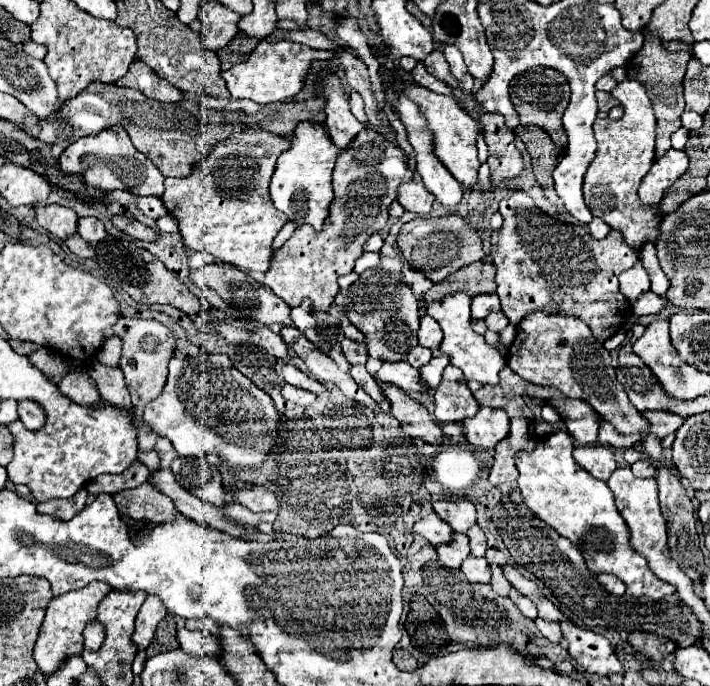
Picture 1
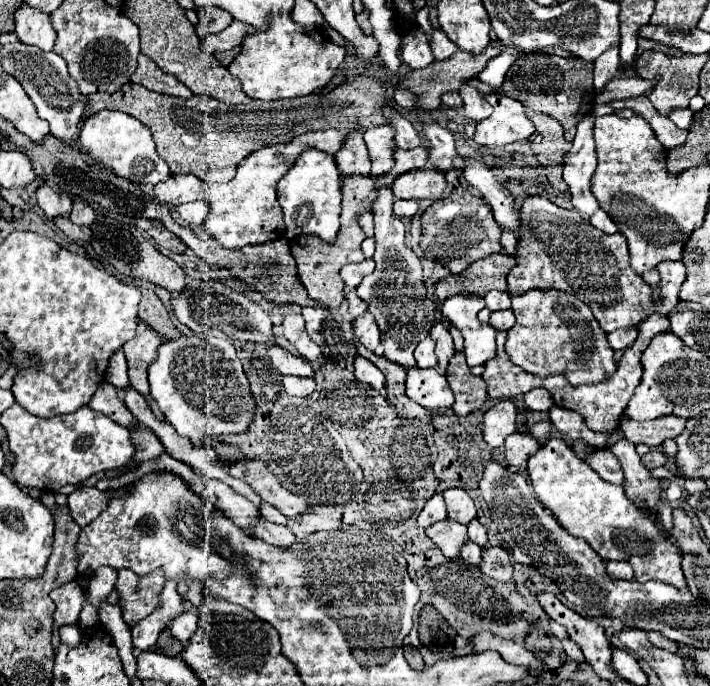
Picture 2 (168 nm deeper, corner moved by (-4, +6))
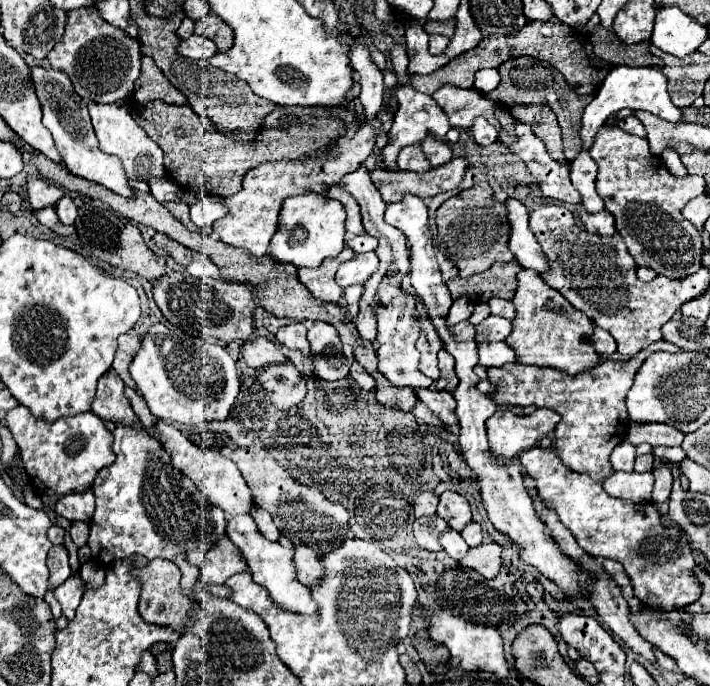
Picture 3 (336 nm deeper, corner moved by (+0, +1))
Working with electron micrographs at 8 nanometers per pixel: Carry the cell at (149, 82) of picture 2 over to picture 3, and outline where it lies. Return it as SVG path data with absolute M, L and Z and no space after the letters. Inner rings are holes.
M142 56L142 72L134 84L134 98L140 104L152 102L152 100L162 100L166 104L182 106L188 102L186 96L168 82L168 78L162 74L162 70L156 66L156 62L148 56Z

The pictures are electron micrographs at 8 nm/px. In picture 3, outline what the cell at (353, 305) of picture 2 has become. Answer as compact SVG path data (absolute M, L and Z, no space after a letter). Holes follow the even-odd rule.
M362 284L348 286L348 288L344 290L344 298L346 298L346 302L348 302L348 312L350 312L352 316L358 314L358 300L360 300L360 296L362 296Z

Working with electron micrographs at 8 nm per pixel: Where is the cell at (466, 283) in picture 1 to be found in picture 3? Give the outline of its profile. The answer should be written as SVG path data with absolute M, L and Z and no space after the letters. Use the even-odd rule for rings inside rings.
M496 262L486 272L468 276L468 278L452 278L446 282L452 298L468 296L472 302L488 302L490 298L512 300L516 292L516 274L520 272L520 264L512 262Z

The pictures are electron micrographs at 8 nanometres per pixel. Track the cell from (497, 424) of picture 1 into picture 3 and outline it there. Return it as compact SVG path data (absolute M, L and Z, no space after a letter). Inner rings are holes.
M538 408L530 416L518 416L510 410L496 410L486 422L488 442L494 456L514 458L532 448L538 436L552 434L560 416Z

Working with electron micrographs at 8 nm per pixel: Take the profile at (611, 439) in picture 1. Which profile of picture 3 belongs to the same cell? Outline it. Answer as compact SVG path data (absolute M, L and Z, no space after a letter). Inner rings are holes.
M646 424L640 430L630 428L626 436L626 440L634 446L640 442L648 442L650 446L680 446L682 438L684 434L680 434L676 428L668 424Z

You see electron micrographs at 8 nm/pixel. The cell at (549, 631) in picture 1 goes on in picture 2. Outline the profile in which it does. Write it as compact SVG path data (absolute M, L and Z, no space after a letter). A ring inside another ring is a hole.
M566 637L566 639L562 639L560 643L562 643L562 647L564 647L564 651L566 651L566 655L568 655L568 657L572 657L572 659L574 659L574 661L578 661L578 663L582 663L582 661L584 661L582 649L580 649L572 639L568 639L568 637Z

